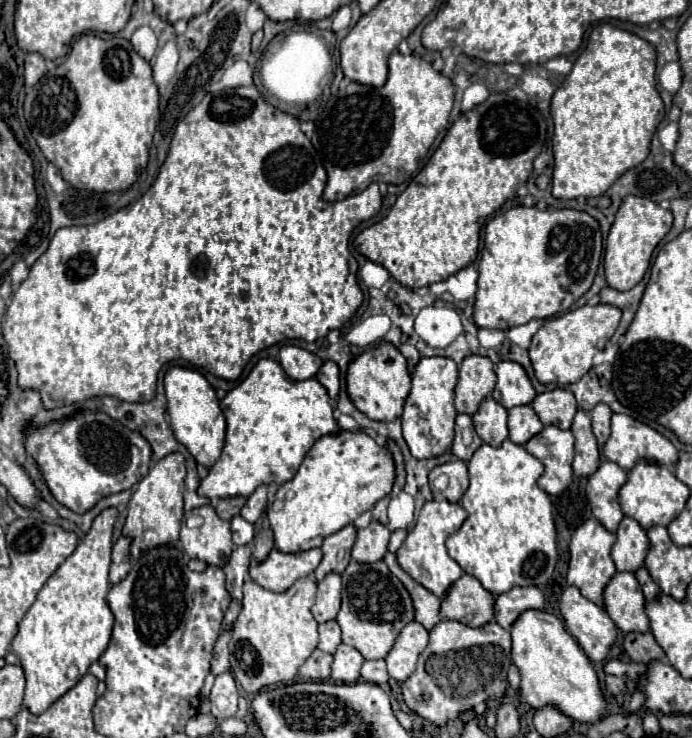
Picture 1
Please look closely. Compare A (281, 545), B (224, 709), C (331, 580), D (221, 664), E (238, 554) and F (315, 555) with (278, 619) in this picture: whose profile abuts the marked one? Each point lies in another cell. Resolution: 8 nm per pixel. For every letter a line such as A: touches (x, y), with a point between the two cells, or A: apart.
A: apart
B: touches (235, 681)
C: touches (313, 604)
D: touches (229, 651)
E: touches (241, 588)
F: touches (276, 591)

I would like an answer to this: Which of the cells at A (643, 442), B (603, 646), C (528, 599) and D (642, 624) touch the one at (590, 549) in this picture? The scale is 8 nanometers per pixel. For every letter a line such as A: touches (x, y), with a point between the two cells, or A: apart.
A: apart
B: touches (585, 596)
C: apart
D: touches (604, 589)

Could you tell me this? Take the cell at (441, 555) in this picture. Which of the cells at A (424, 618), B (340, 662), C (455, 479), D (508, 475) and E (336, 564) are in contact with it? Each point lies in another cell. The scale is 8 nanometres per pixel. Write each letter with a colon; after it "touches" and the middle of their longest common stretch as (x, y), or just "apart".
A: touches (416, 580)
B: apart
C: touches (449, 500)
D: touches (452, 534)
E: apart

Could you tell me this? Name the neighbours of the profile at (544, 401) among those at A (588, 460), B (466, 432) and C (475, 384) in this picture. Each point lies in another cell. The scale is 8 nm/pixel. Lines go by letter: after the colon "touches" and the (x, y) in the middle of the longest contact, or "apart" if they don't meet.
A: touches (573, 418)
B: apart
C: apart

